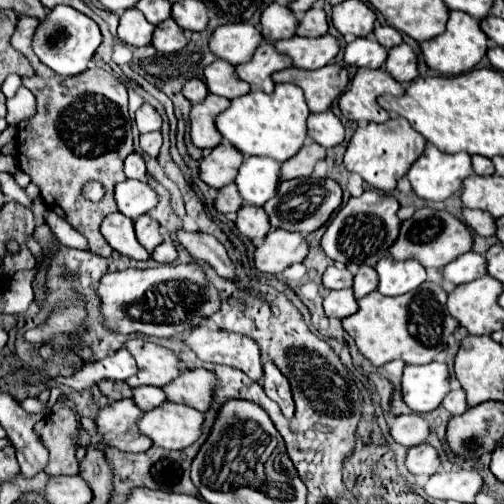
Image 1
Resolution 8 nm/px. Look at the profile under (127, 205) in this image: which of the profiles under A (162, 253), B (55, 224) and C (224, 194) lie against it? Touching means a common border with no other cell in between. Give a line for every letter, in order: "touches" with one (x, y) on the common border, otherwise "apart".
A: apart
B: apart
C: apart

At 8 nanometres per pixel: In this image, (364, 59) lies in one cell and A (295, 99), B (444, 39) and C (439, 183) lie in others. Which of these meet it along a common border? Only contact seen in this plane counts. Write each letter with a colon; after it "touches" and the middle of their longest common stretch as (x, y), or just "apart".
A: apart
B: apart
C: apart

